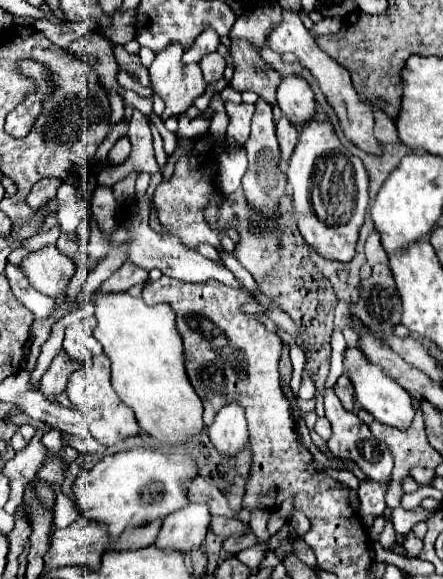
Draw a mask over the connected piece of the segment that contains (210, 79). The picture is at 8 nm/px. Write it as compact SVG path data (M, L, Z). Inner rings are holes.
M212 52L212 54L208 54L200 62L200 68L202 68L202 74L204 74L206 84L214 84L214 82L218 82L222 78L224 68L226 68L226 62L224 62L224 58L218 52Z

